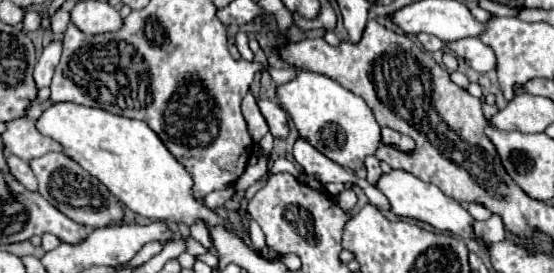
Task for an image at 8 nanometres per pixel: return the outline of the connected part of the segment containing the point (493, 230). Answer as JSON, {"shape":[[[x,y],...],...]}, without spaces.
{"shape":[[[492,214],[492,218],[488,218],[486,222],[476,222],[474,230],[486,242],[500,242],[506,236],[504,222],[502,222],[502,218],[498,214]]]}

